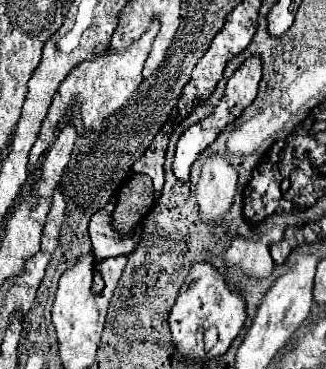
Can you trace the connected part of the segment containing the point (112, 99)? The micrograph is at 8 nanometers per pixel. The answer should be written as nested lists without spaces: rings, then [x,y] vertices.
[[[152,20],[152,26],[138,38],[138,42],[132,42],[128,46],[128,50],[112,50],[108,46],[108,50],[104,54],[98,54],[96,58],[86,60],[86,62],[80,62],[80,66],[76,66],[76,70],[72,70],[72,74],[68,74],[68,78],[64,78],[46,118],[42,122],[42,130],[38,134],[38,140],[30,150],[28,170],[36,168],[36,162],[40,160],[44,150],[54,142],[54,138],[56,138],[54,128],[66,120],[68,112],[76,112],[76,110],[80,112],[82,124],[86,126],[86,134],[88,134],[92,128],[100,128],[104,118],[108,118],[110,114],[114,114],[116,110],[120,110],[128,102],[132,92],[142,82],[142,66],[144,66],[144,60],[150,52],[150,46],[158,34],[158,28],[160,28],[158,22]]]

